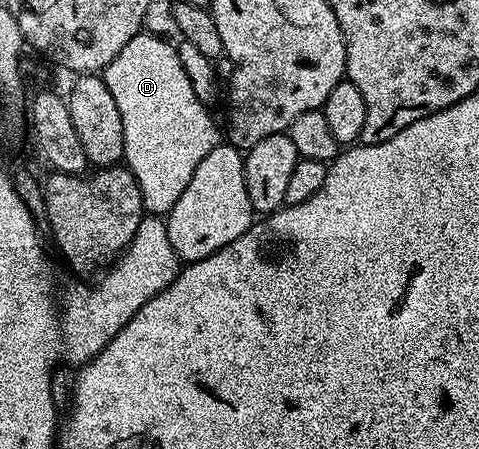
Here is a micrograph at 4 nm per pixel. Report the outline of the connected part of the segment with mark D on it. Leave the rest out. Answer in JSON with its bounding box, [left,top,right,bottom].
[103,31,223,217]

